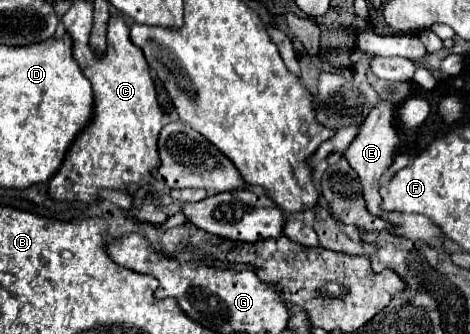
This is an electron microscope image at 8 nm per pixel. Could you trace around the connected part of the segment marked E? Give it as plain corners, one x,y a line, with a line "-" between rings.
382,99
380,105
370,111
370,115
366,117
364,125
360,127
356,139
344,151
346,161
350,163
350,167
360,177
360,183
364,187
364,199
366,199
368,211
372,211
374,215
380,215
380,201
382,201
380,193
378,193
378,181
380,181
382,173
392,165
396,149
400,147
400,133
398,133
398,127
394,125
394,121
396,121
396,107
392,103
388,103
386,99

